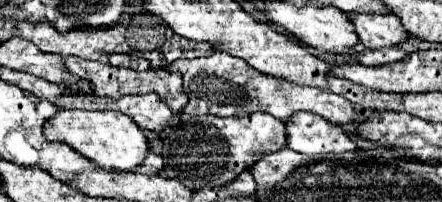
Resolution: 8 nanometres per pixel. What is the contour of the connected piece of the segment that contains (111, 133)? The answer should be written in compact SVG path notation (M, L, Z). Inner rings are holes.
M61 109L51 119L45 121L43 133L49 139L65 141L75 151L79 151L83 157L89 157L97 165L103 165L103 169L115 169L115 171L135 171L139 165L143 165L149 143L139 125L123 115L121 111L81 111L81 109Z

